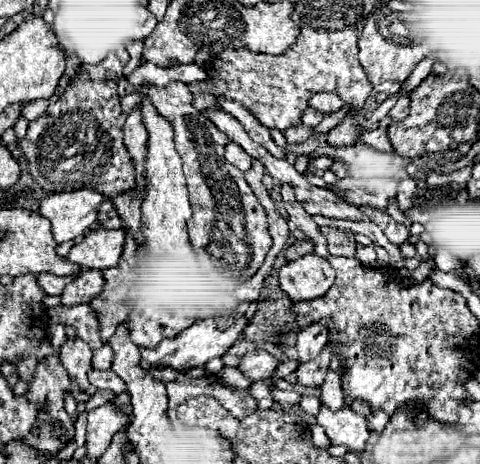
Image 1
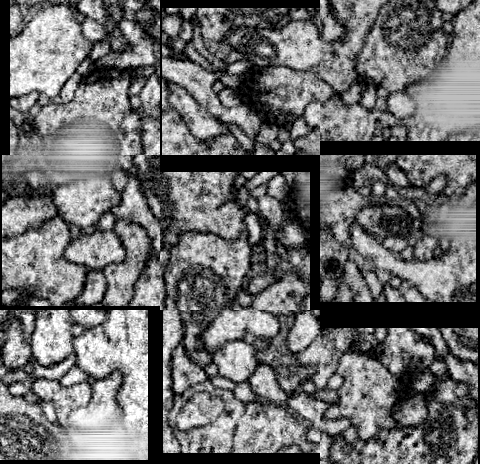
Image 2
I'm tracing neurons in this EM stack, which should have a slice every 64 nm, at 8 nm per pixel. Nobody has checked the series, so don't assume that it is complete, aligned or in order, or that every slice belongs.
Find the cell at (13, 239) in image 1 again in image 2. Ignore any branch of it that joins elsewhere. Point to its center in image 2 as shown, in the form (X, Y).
(35, 261)

